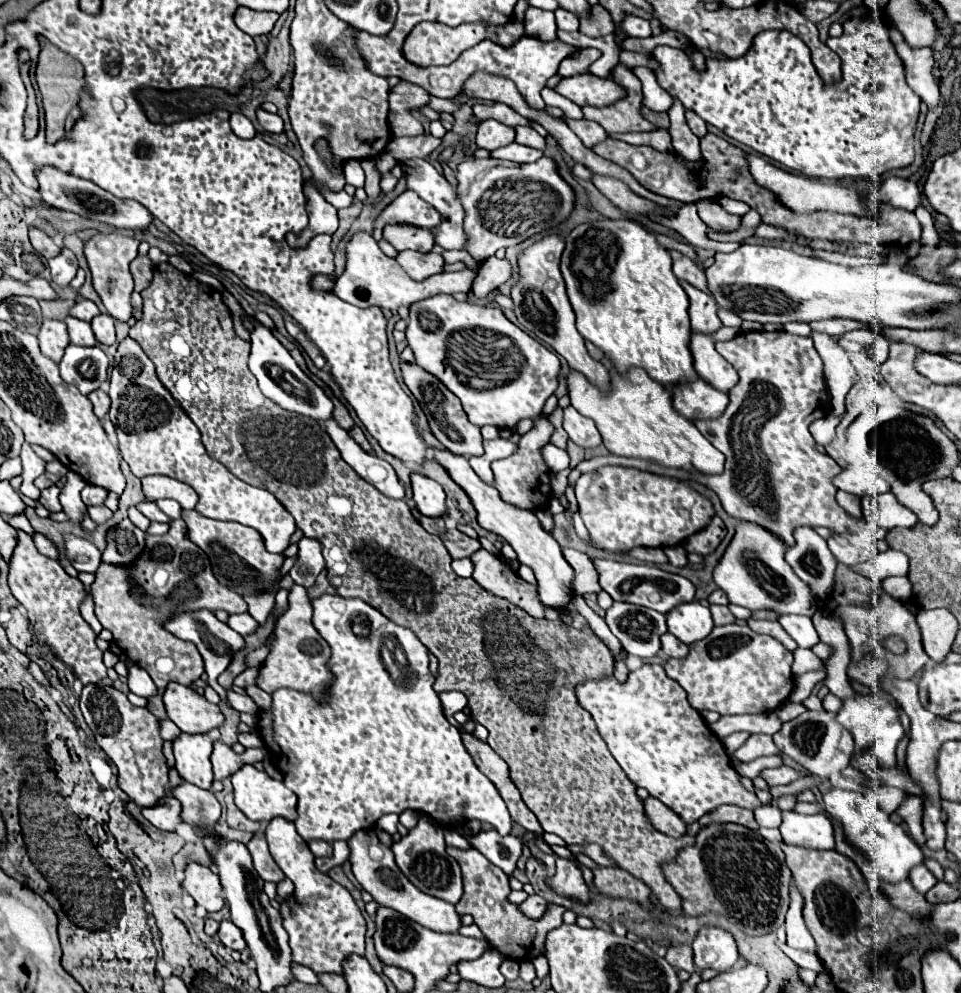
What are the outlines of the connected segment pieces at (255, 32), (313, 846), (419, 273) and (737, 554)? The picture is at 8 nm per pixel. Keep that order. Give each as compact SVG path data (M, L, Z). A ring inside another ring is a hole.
M242 7L236 11L236 25L250 37L258 37L258 35L268 35L274 23L278 21L278 17L280 17L278 13L260 13Z
M314 839L308 843L311 852L315 857L330 857L332 855L332 845L320 839Z
M402 251L396 261L402 269L414 277L416 281L424 281L436 273L444 271L444 257L440 253L418 253L418 251Z
M738 523L736 535L730 541L724 557L714 569L716 585L728 595L728 601L750 611L774 611L778 617L782 615L806 615L812 617L816 613L816 601L804 581L794 577L794 571L784 559L786 547L764 529L758 529L750 523Z

